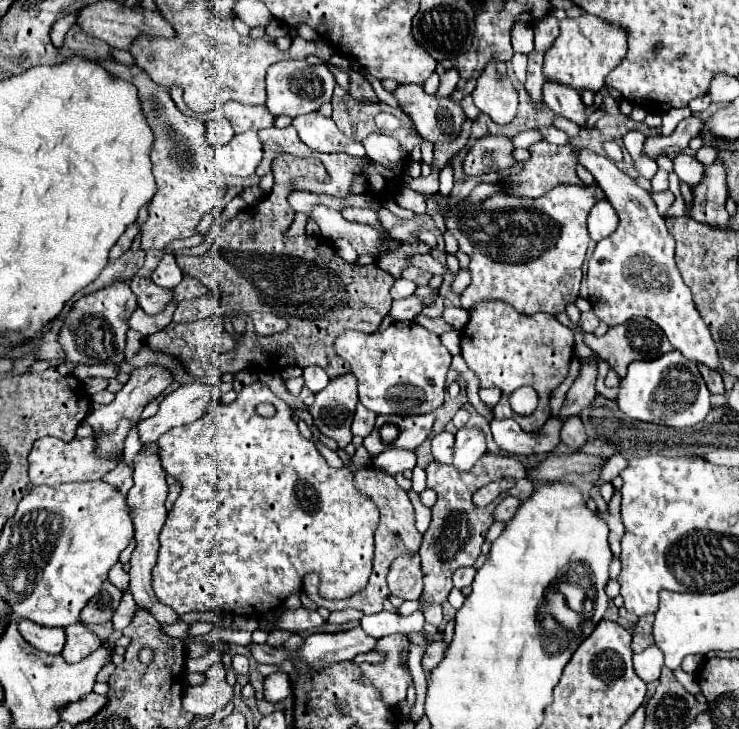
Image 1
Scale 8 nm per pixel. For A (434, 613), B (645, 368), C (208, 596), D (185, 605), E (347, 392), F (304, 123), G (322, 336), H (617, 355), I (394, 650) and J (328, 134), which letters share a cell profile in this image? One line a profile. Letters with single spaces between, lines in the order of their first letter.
A
B
C D
E
F J
G
H
I

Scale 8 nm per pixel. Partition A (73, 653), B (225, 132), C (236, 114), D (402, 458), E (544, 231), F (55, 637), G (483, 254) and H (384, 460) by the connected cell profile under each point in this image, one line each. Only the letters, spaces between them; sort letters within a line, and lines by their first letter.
A
B
C
D H
E G
F

